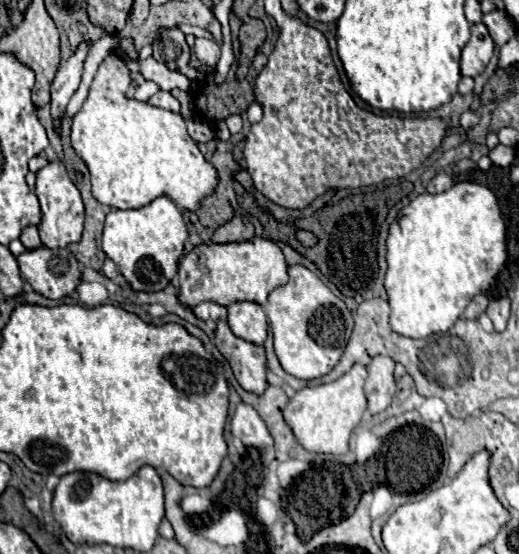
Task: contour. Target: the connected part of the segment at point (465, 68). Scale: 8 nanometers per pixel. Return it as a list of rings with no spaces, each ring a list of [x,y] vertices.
[[[484,23],[472,25],[472,37],[470,37],[468,45],[464,47],[462,59],[460,59],[462,75],[468,75],[468,77],[480,75],[486,69],[492,55],[494,55],[494,41],[492,41],[486,25]]]

